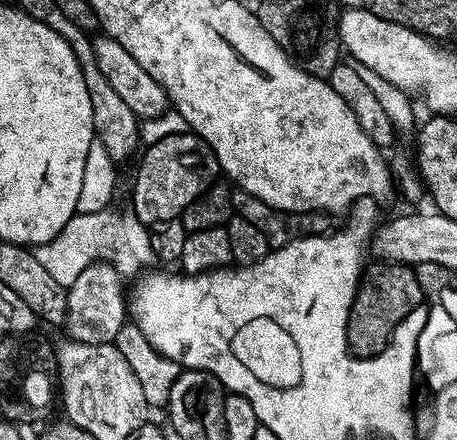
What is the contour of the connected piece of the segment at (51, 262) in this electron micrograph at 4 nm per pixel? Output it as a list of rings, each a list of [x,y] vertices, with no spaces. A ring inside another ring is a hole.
[[[108,209],[101,213],[87,213],[85,215],[75,214],[73,218],[53,237],[53,241],[42,243],[34,248],[34,255],[41,266],[53,276],[53,281],[63,288],[69,288],[90,263],[106,261],[114,263],[120,275],[130,277],[138,276],[146,263],[156,262],[153,253],[153,245],[149,241],[148,224],[142,223],[134,213],[118,215],[115,209]],[[140,270],[140,271],[139,271]],[[139,271],[139,272],[138,272]]]

